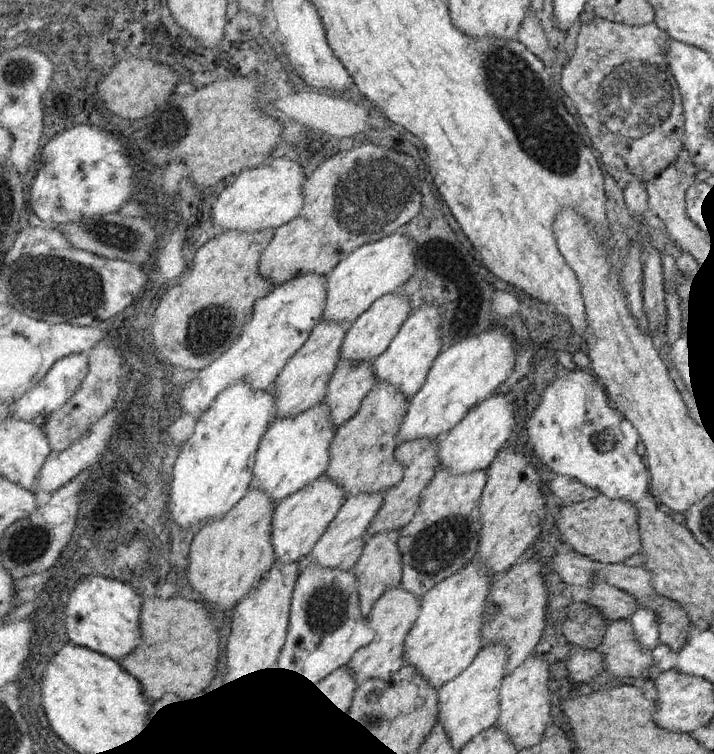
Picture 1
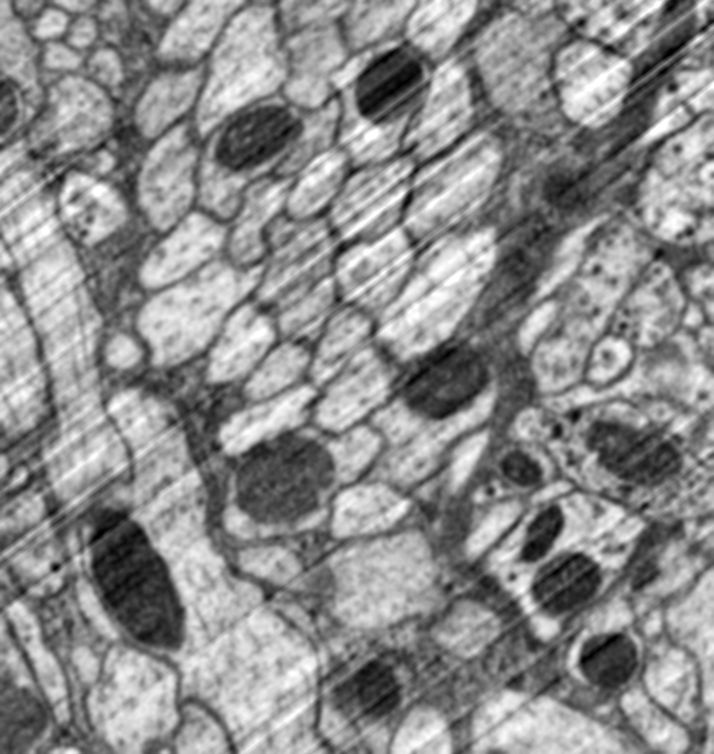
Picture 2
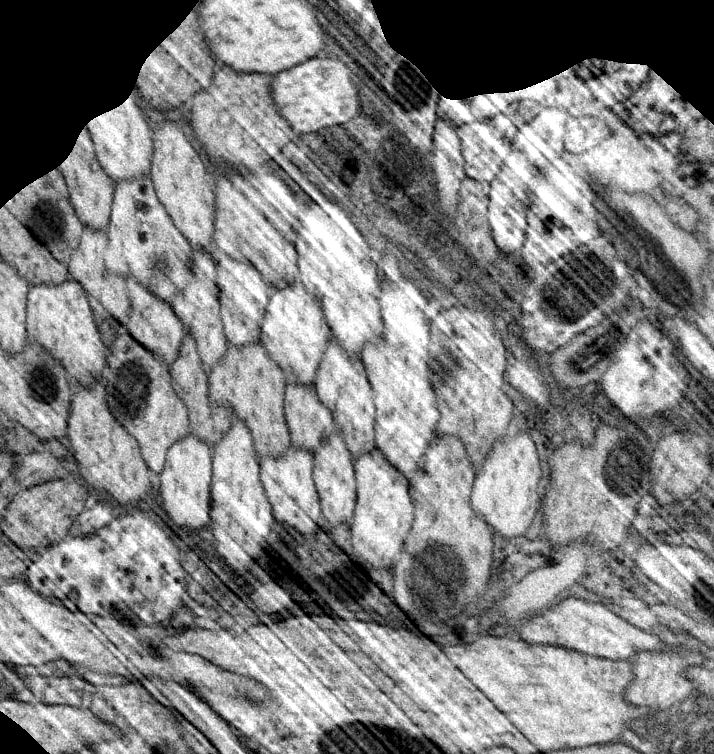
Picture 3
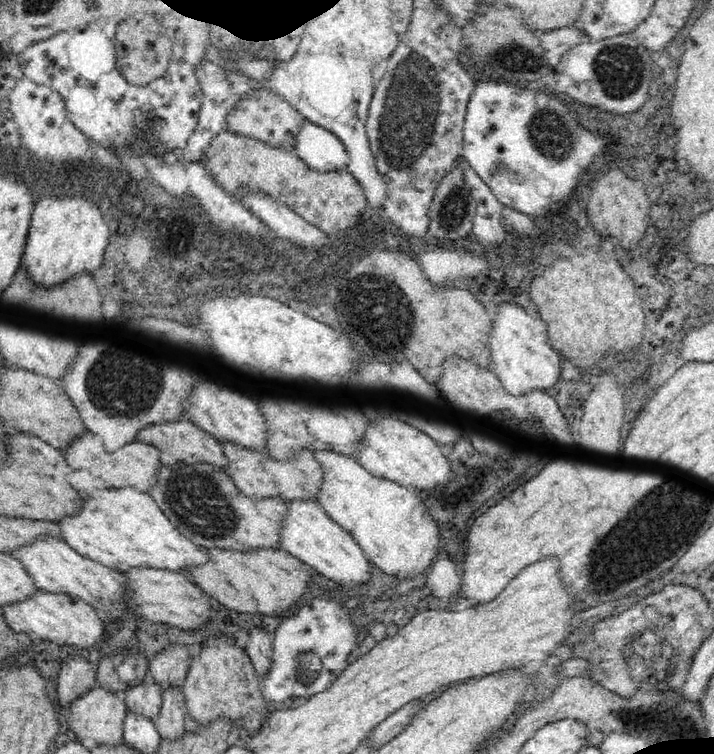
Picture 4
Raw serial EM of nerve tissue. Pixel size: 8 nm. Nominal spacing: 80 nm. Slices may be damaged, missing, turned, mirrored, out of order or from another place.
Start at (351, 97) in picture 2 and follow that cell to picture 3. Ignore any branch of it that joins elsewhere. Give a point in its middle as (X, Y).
(142, 245)

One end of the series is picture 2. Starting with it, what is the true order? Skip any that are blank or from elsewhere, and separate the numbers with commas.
2, 4, 1, 3

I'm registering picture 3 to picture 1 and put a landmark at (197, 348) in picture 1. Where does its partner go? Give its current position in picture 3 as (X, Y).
(440, 346)

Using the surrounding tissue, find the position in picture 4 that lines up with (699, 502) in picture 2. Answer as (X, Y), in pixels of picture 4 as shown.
(446, 24)

